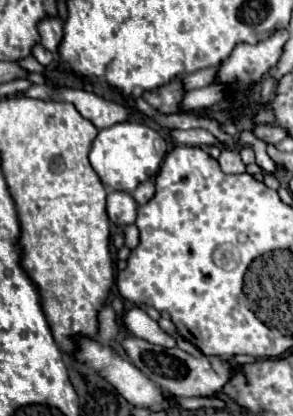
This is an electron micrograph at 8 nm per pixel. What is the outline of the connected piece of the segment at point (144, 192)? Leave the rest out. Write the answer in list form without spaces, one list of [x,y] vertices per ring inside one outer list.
[[[146,181],[146,183],[138,185],[136,191],[132,193],[132,197],[134,197],[134,201],[136,201],[138,205],[148,203],[148,201],[154,197],[154,181]]]

